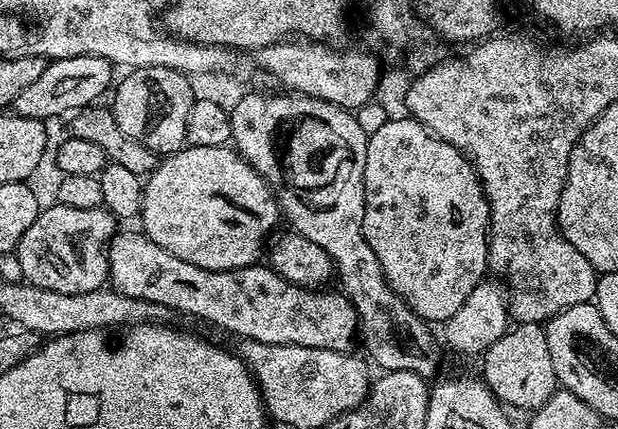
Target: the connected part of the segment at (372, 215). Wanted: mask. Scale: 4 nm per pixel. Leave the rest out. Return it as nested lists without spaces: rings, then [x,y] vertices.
[[[405,117],[403,119],[389,118],[385,121],[377,132],[369,134],[368,144],[366,145],[366,169],[364,170],[364,216],[362,217],[362,229],[370,249],[374,249],[374,257],[378,257],[378,265],[382,265],[382,273],[394,289],[410,305],[410,309],[422,320],[432,325],[442,325],[458,309],[462,309],[462,304],[466,302],[466,297],[474,293],[474,289],[485,278],[488,271],[488,229],[490,226],[490,209],[488,208],[488,198],[484,192],[480,178],[464,154],[454,145],[442,141],[438,136],[432,134],[419,123],[417,119]]]

